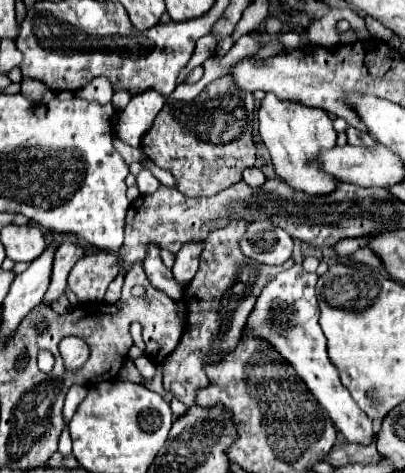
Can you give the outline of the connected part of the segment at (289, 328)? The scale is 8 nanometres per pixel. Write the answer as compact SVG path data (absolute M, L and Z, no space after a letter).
M293 265L291 269L279 273L269 285L263 287L253 311L249 313L245 329L253 333L257 339L269 343L305 381L313 397L323 405L329 413L335 427L345 435L347 441L353 443L369 443L373 439L373 423L365 413L357 407L349 391L343 387L339 379L339 369L331 363L327 353L327 341L319 327L319 307L315 299L315 283L319 275L307 273L301 265Z

